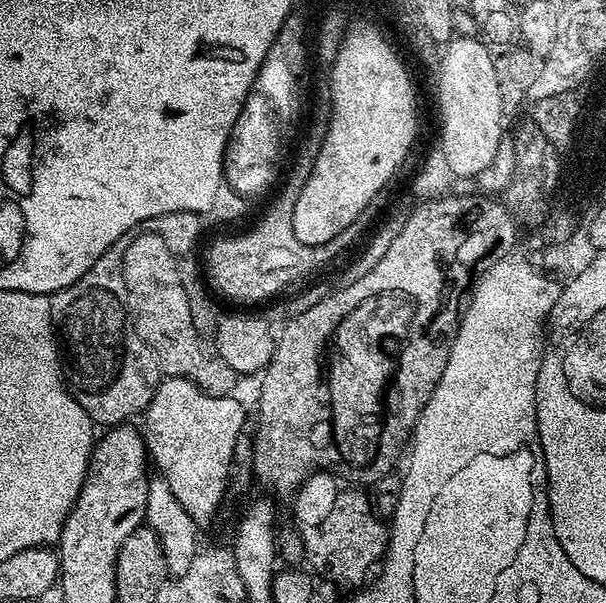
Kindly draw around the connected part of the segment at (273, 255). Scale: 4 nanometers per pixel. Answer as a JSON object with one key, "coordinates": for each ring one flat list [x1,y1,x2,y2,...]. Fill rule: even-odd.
{"coordinates":[[325,119,311,122,298,151,294,154,294,163,291,164,290,171,285,171,277,187,278,195,267,204,266,211,255,220,254,226,248,227,243,234,226,234,207,248,205,277,208,279,209,289,219,299,227,298,230,302,262,302,265,298,273,299,282,294,281,290,289,282,294,282,313,270,331,265,326,259,326,250,320,250,318,246,300,244,292,228,294,205,300,196,302,185,308,180,314,167,322,138,326,135,326,123]]}

